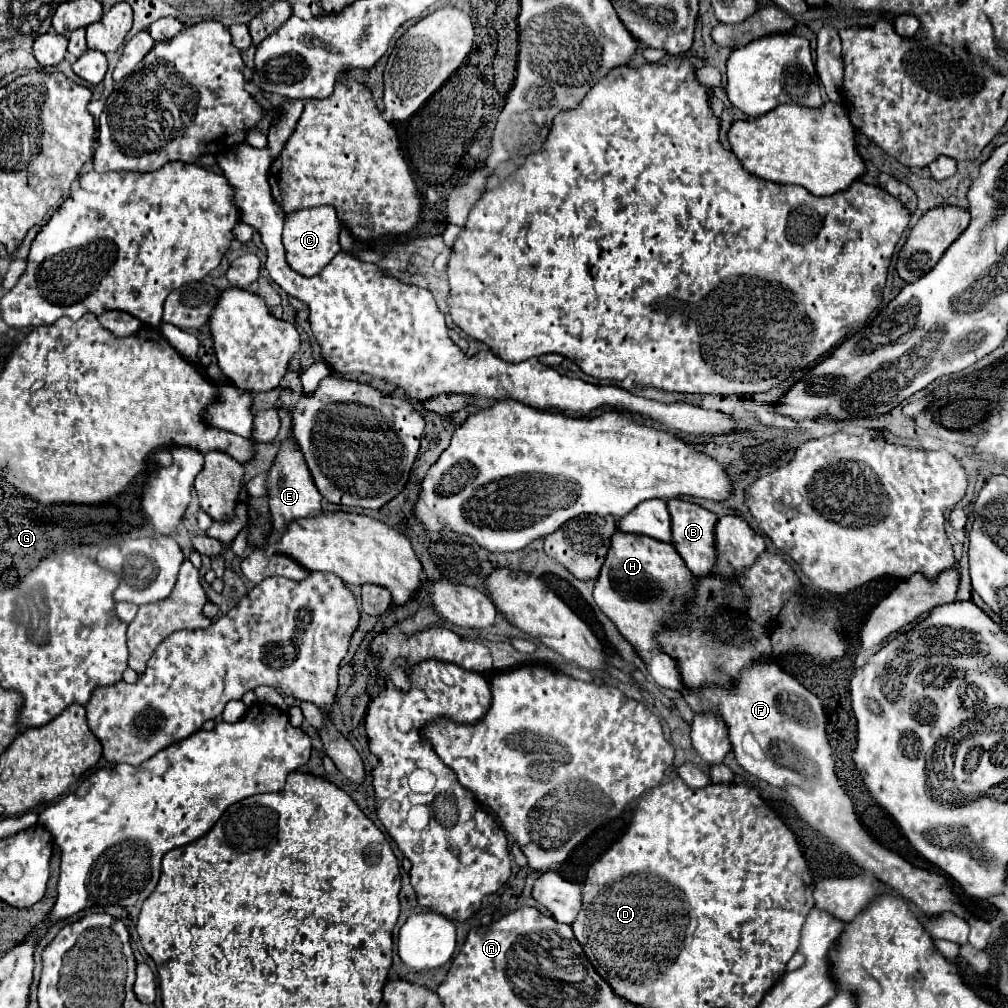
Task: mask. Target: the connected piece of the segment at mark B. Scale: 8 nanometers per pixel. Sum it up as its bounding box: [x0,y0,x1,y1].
[667,500,717,576]

